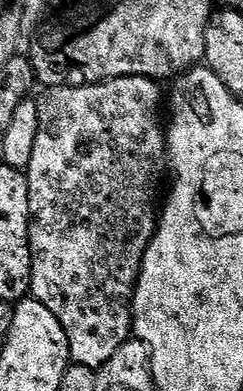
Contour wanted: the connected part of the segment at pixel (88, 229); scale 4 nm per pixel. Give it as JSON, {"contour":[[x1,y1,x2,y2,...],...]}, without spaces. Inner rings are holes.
{"contour":[[131,76,131,77,130,77,130,78,107,78,107,79,106,79,106,81,104,81,104,82,96,82,96,83,93,83,93,84,91,84,91,85,89,85,89,86,56,86,56,87,53,87,53,88,50,88,50,89,47,89,47,90,46,90,46,91,45,91,45,93,46,93,46,95,44,95,44,96,43,96,43,98,41,98,41,97,39,97,39,98,38,98,38,99,37,99,37,104,38,104,38,111,39,111,39,112,40,112,40,132,36,132,36,148,35,148,35,150,34,150,34,151,33,151,33,152,32,152,32,160,31,160,31,161,30,161,30,164,29,164,29,166,27,166,27,167,26,167,26,169,25,169,25,171,24,171,24,173,25,173,25,176,26,176,26,179,27,179,27,180,28,180,28,188,29,188,29,189,30,189,30,216,31,216,31,220,30,220,30,259,31,259,31,260,32,260,32,268,31,268,31,269,30,269,30,294,31,294,31,295,32,295,32,296,33,296,33,298,34,298,34,299,36,299,36,300,37,300,37,301,38,301,38,302,39,302,39,303,40,303,40,304,44,304,44,308,48,308,48,312,52,312,52,316,56,316,56,320,60,320,60,324,61,324,61,325,62,325,62,327,63,327,63,328,64,328,64,332,65,332,65,333,66,333,66,335,67,335,67,336,68,336,68,344,69,344,69,345,70,345,70,361,71,361,71,363,73,363,73,365,76,365,76,366,92,366,92,367,95,367,95,368,100,368,100,367,102,367,102,365,104,365,104,364,105,364,105,362,107,362,107,361,108,361,108,360,112,360,112,356,116,356,116,348,120,348,120,347,121,347,121,346,122,346,122,345,123,345,123,344,124,344,124,343,125,343,125,342,129,342,129,341,131,341,131,338,132,338,132,299,133,299,133,296,134,296,134,286,135,286,135,285,136,285,136,283,137,283,137,282,138,282,138,274,139,274,139,272,140,272,140,271,142,271,142,261,143,261,143,260,144,260,144,252,145,252,145,251,146,251,146,249,147,249,147,248,148,248,148,244,149,244,149,243,150,243,150,241,151,241,151,240,152,240,152,236,153,236,153,235,154,235,154,229,155,229,155,228,157,228,157,226,158,226,158,215,159,215,159,213,160,213,160,210,159,210,159,207,158,207,158,206,157,206,157,205,156,205,156,203,157,203,157,202,158,202,158,201,159,201,159,198,158,198,158,185,160,185,160,184,161,184,161,182,162,182,162,166,163,166,163,170,164,170,164,163,165,163,165,162,166,162,166,161,167,161,167,157,166,157,166,132,165,132,165,129,164,129,164,122,163,122,163,119,162,119,162,122,161,122,161,120,160,120,160,119,158,119,158,109,160,109,160,108,161,108,161,106,162,106,162,109,163,109,163,106,164,106,164,90,163,90,163,94,162,94,162,90,161,90,161,88,160,88,160,87,158,87,158,86,161,86,161,85,159,85,159,83,158,83,158,82,157,82,157,81,155,81,155,79,152,79,152,78,141,78,141,77,140,77,140,76]]}

